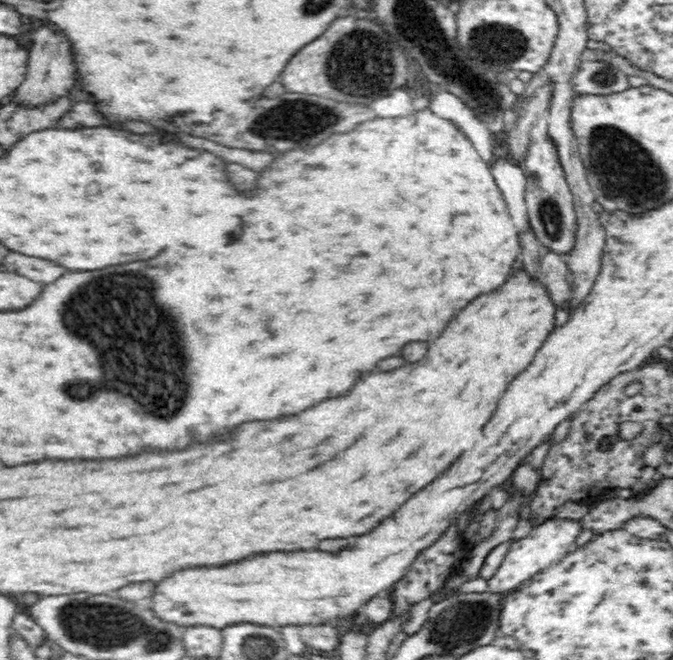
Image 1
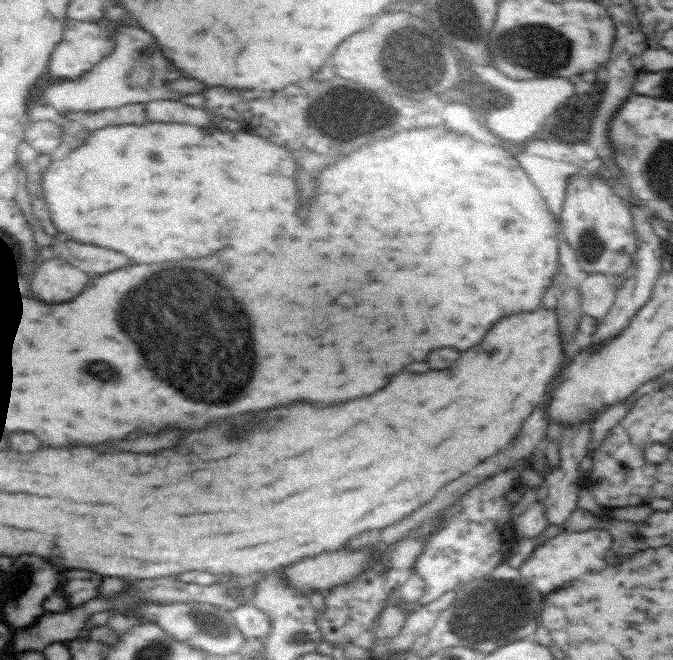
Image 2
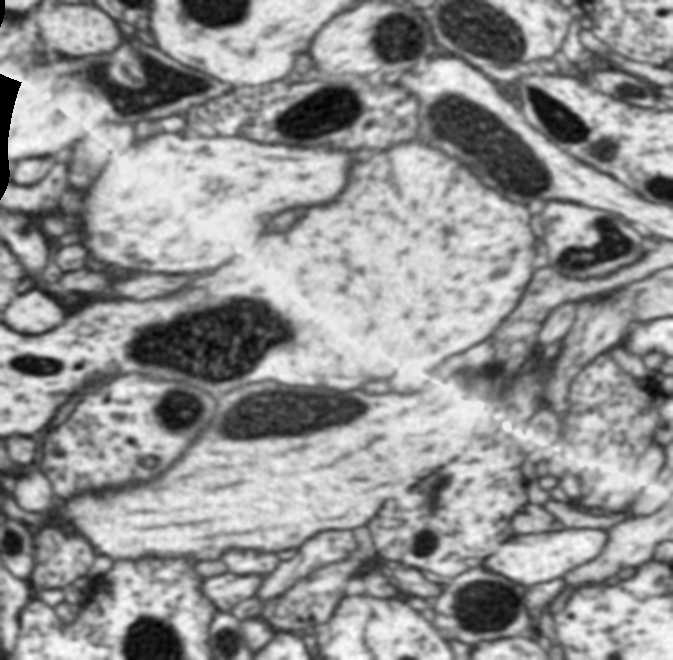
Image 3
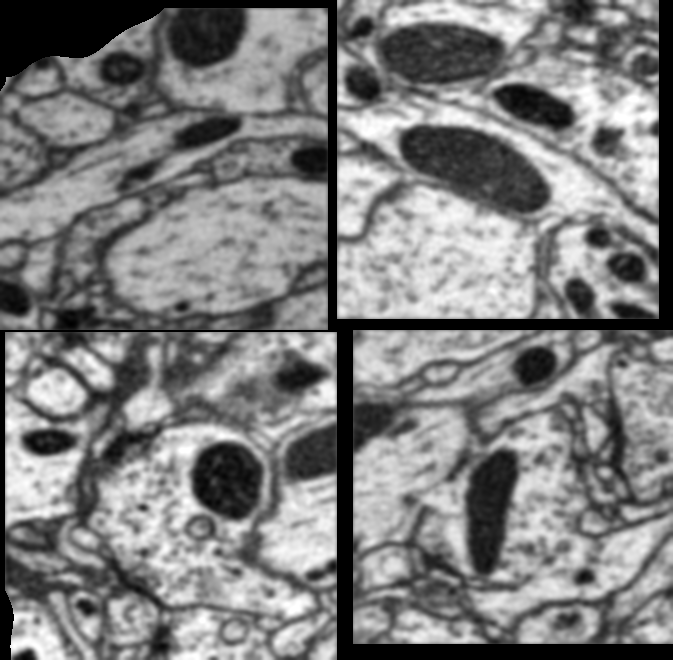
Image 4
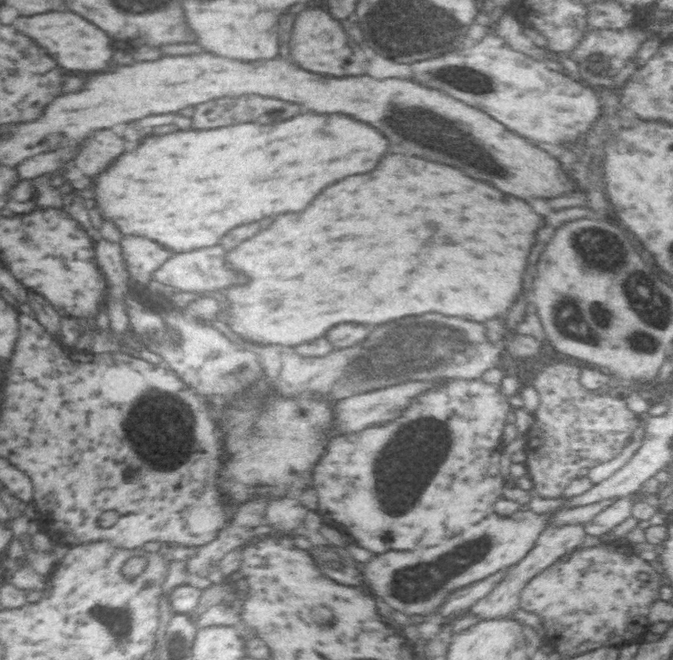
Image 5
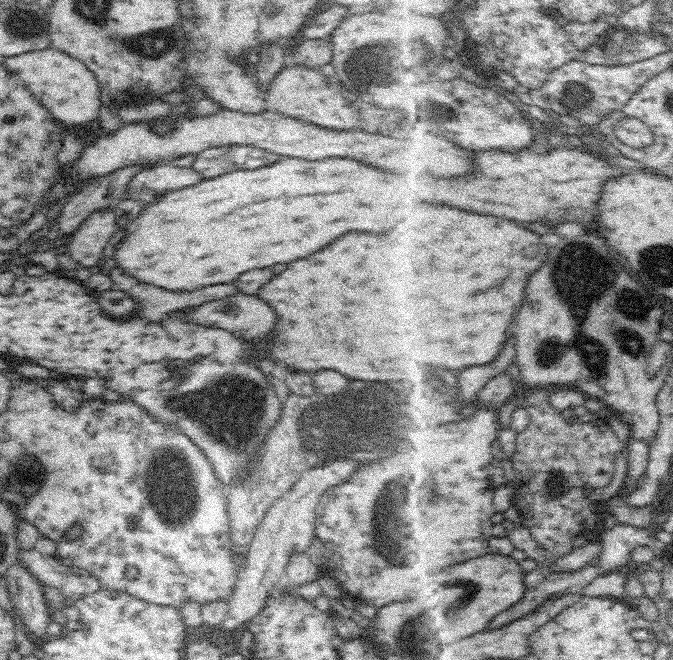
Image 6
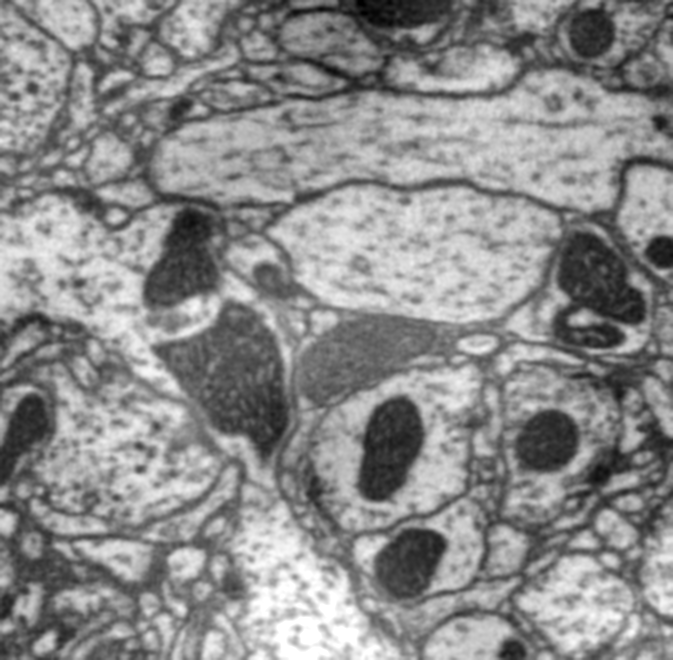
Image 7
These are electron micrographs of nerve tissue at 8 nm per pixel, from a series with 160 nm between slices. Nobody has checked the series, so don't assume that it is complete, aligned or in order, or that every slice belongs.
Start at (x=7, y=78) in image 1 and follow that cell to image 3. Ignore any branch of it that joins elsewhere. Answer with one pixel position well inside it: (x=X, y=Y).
(x=76, y=30)

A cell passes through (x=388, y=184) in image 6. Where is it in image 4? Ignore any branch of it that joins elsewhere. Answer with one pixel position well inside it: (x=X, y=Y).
(x=226, y=247)

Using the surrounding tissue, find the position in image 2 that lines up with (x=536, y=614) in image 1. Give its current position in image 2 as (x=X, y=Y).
(x=574, y=619)

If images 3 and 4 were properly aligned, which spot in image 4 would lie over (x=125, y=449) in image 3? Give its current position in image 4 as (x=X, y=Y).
(x=179, y=522)

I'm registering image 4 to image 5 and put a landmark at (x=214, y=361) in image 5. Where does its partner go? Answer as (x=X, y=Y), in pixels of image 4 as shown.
(x=286, y=410)

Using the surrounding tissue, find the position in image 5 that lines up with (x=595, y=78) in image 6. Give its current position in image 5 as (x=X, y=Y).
(x=617, y=36)

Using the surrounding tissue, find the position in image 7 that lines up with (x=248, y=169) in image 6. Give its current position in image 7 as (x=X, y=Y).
(x=248, y=109)

